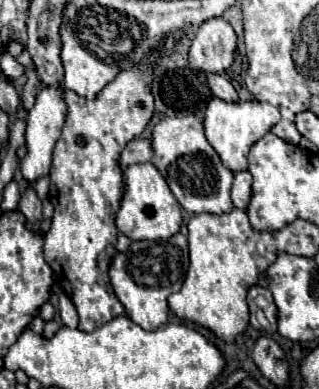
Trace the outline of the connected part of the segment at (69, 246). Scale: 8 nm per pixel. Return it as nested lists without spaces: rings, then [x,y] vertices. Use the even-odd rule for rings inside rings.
[[[159,53],[135,65],[129,71],[121,71],[113,83],[109,83],[101,95],[93,101],[81,99],[73,91],[65,91],[65,103],[69,107],[61,139],[53,151],[51,165],[51,189],[49,201],[55,207],[51,229],[45,235],[45,261],[55,271],[55,283],[65,289],[65,295],[73,301],[79,313],[79,329],[93,331],[125,313],[125,307],[115,297],[109,281],[109,263],[117,253],[117,227],[115,215],[125,191],[125,175],[119,165],[123,147],[141,135],[153,115],[153,95],[149,87],[149,67],[159,59]],[[75,137],[85,137],[85,145],[75,145]]]

